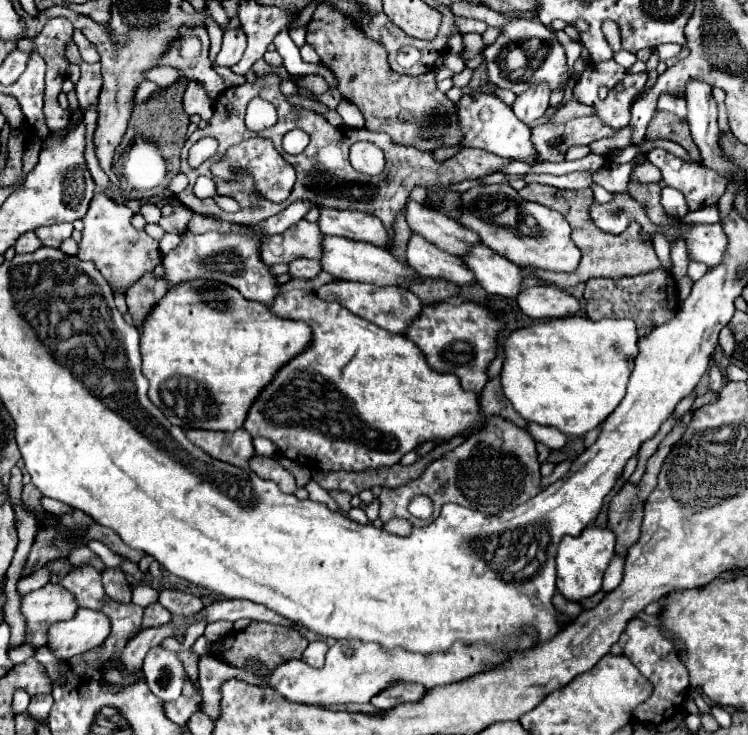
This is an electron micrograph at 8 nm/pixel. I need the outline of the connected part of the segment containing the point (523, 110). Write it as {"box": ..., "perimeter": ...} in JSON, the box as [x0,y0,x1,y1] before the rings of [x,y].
{"box":[512,84,550,126],"perimeter":[[[546,84],[530,86],[524,94],[516,98],[516,102],[512,104],[512,110],[524,124],[534,126],[536,120],[546,112],[548,98],[550,98],[550,90]]]}

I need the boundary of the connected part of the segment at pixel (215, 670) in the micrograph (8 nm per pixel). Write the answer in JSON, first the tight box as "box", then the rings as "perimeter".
{"box":[198,654,266,716],"perimeter":[[[206,654],[200,658],[198,662],[198,672],[200,672],[200,692],[204,698],[204,712],[208,716],[216,716],[220,714],[220,686],[224,680],[230,678],[238,678],[244,680],[248,684],[258,684],[258,686],[266,686],[260,678],[256,678],[250,672],[240,672],[240,668],[232,668],[230,664],[224,664],[224,660],[216,660],[216,656]]]}

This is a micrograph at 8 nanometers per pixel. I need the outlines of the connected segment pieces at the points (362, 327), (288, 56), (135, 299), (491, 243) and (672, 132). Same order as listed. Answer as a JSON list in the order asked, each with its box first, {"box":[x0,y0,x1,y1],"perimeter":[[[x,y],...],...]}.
[{"box":[244,292,484,472],"perimeter":[[[284,292],[276,296],[268,308],[278,318],[302,320],[312,328],[308,348],[276,372],[272,382],[264,386],[254,400],[244,420],[244,428],[252,438],[262,436],[272,440],[288,460],[312,470],[360,472],[382,466],[390,468],[422,440],[434,438],[436,442],[444,442],[456,434],[470,432],[472,428],[482,428],[484,420],[478,418],[478,396],[474,392],[464,392],[454,374],[432,370],[420,348],[406,340],[406,336],[382,330],[368,320],[354,316],[338,302],[320,300],[314,292]]]},{"box":[274,30,338,88],"perimeter":[[[282,30],[276,38],[274,38],[274,46],[276,46],[276,52],[282,56],[284,60],[284,68],[290,72],[290,74],[318,74],[322,76],[332,88],[338,86],[338,78],[336,74],[326,68],[324,64],[308,64],[300,58],[300,50],[298,46],[292,42],[292,38],[288,36],[288,30]]]},{"box":[126,272,168,328],"perimeter":[[[148,272],[148,276],[142,276],[140,280],[136,280],[136,284],[132,284],[132,288],[128,288],[126,302],[136,328],[140,328],[150,308],[164,296],[166,288],[168,288],[168,282],[164,278],[154,276],[154,272]]]},{"box":[460,184,580,272],"perimeter":[[[510,184],[476,186],[464,192],[460,224],[478,232],[482,244],[520,268],[572,272],[580,264],[580,250],[570,238],[570,226],[564,216],[542,204],[522,200]]]},{"box":[646,112,700,162],"perimeter":[[[656,112],[652,122],[648,124],[648,130],[646,130],[646,138],[648,140],[656,140],[656,138],[666,138],[666,140],[672,140],[672,142],[678,142],[680,146],[684,146],[688,150],[688,154],[700,162],[700,152],[690,136],[690,128],[686,124],[686,120],[680,120],[676,116],[670,116],[670,114],[660,114]]]}]

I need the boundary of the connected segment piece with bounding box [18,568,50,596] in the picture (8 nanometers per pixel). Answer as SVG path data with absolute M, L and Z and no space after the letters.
M40 568L40 570L36 570L36 572L28 574L28 576L22 576L18 580L18 592L24 596L24 594L28 594L32 590L38 590L40 586L44 586L48 582L48 578L50 578L48 568Z

